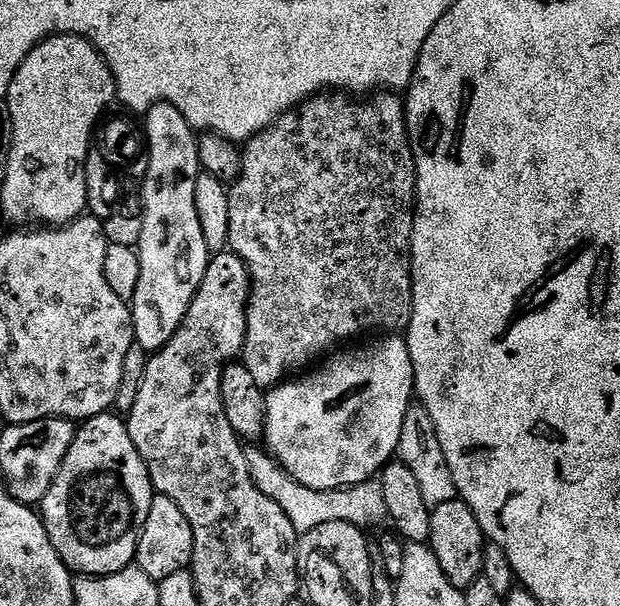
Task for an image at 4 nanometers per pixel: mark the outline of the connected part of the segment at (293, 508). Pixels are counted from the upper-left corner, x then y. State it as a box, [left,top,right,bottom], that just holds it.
[246,446,388,533]

